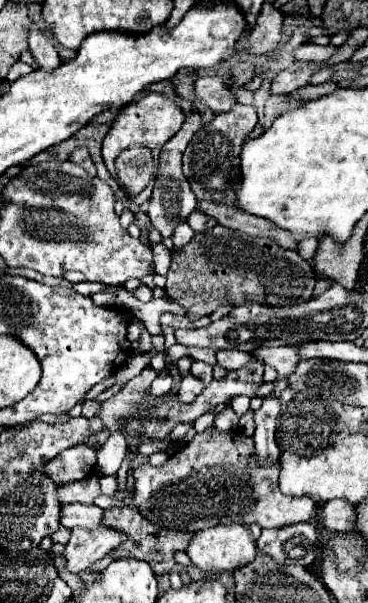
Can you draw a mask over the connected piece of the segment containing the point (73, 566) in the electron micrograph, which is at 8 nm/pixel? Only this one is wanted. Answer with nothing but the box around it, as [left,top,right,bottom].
[64,523,124,573]

